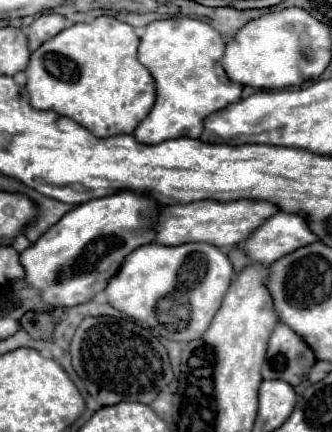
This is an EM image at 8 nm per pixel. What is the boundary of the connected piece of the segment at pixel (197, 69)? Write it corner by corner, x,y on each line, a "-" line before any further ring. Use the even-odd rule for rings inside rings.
172,17
150,23
140,39
138,61
152,73
158,99
148,117
136,127
134,137
146,145
156,145
178,137
198,139
204,129
204,119
210,113
240,101
242,85
228,79
220,63
222,55
224,41
206,21

